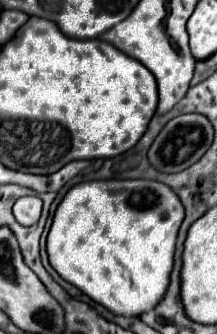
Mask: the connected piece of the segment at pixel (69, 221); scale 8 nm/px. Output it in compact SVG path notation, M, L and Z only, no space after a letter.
M93 180L73 186L57 206L47 236L51 266L63 280L77 286L83 294L117 316L141 316L143 312L157 308L169 286L177 232L185 212L161 212L161 206L151 204L181 204L181 200L167 184L157 180Z

